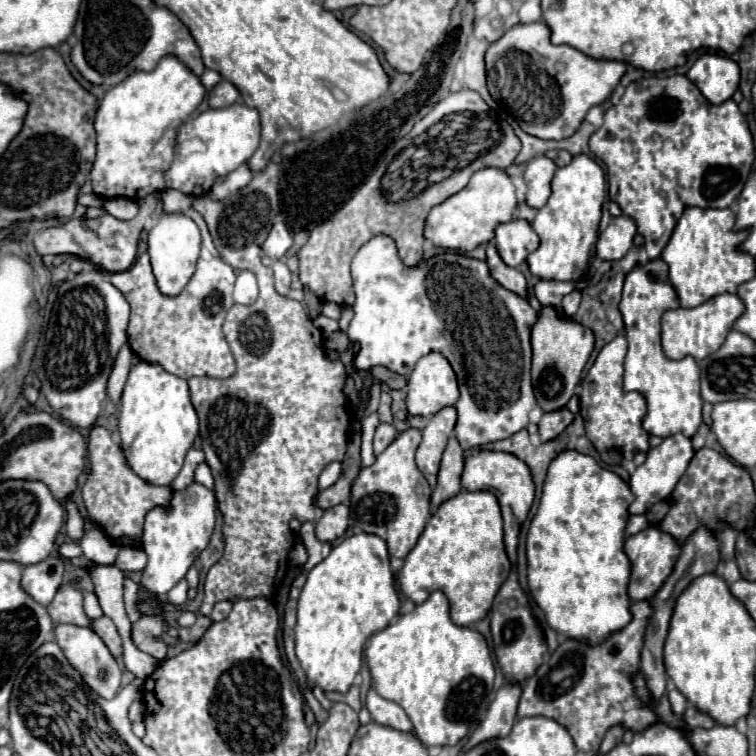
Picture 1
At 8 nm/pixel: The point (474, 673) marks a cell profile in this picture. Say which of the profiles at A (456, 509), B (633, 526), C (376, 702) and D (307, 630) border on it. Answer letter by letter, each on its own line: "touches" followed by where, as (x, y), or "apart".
A: touches (448, 608)
B: apart
C: touches (398, 705)
D: touches (374, 633)

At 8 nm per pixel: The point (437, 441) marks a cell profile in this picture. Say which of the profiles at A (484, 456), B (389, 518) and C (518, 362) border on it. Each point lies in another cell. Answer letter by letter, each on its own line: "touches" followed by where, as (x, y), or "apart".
A: apart
B: touches (417, 465)
C: touches (456, 419)

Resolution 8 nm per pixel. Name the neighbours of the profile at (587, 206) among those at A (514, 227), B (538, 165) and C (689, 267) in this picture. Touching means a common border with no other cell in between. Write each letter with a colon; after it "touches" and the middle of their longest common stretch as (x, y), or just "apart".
A: touches (538, 244)
B: touches (551, 188)
C: apart

